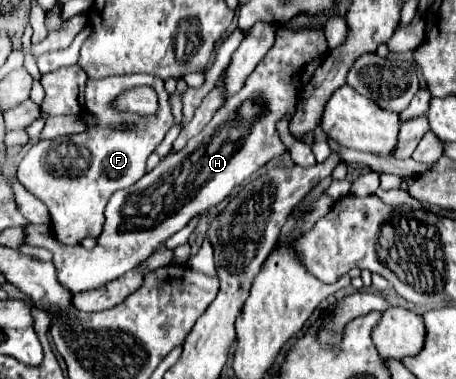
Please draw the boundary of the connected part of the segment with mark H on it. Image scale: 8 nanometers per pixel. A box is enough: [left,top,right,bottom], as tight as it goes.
[25,26,327,294]

